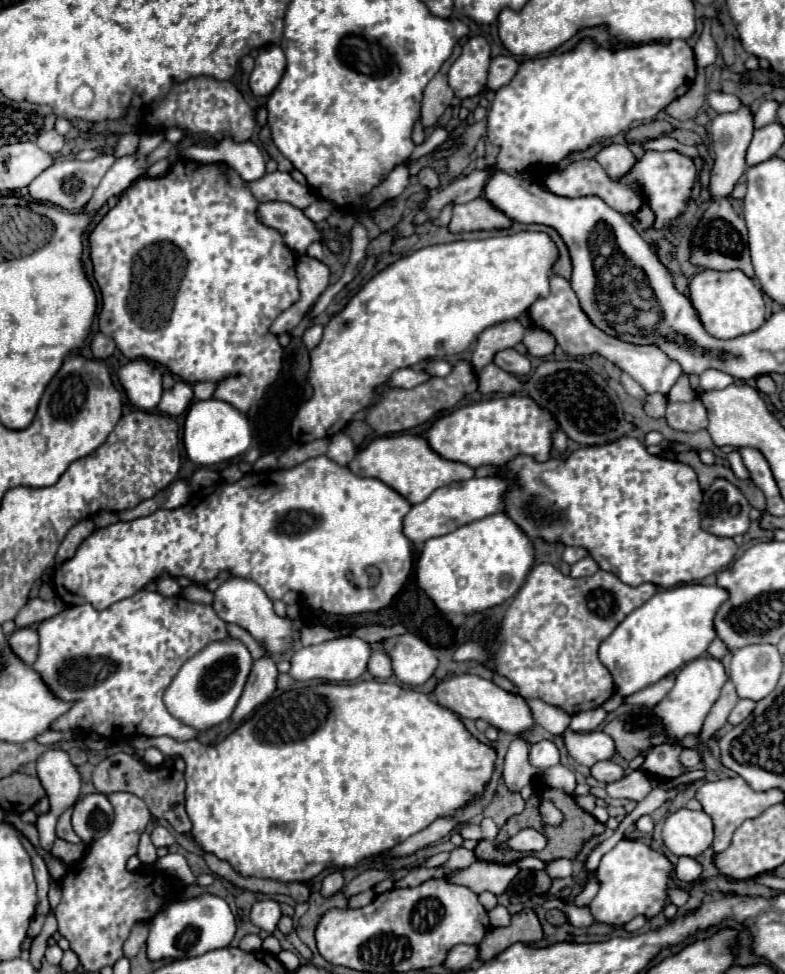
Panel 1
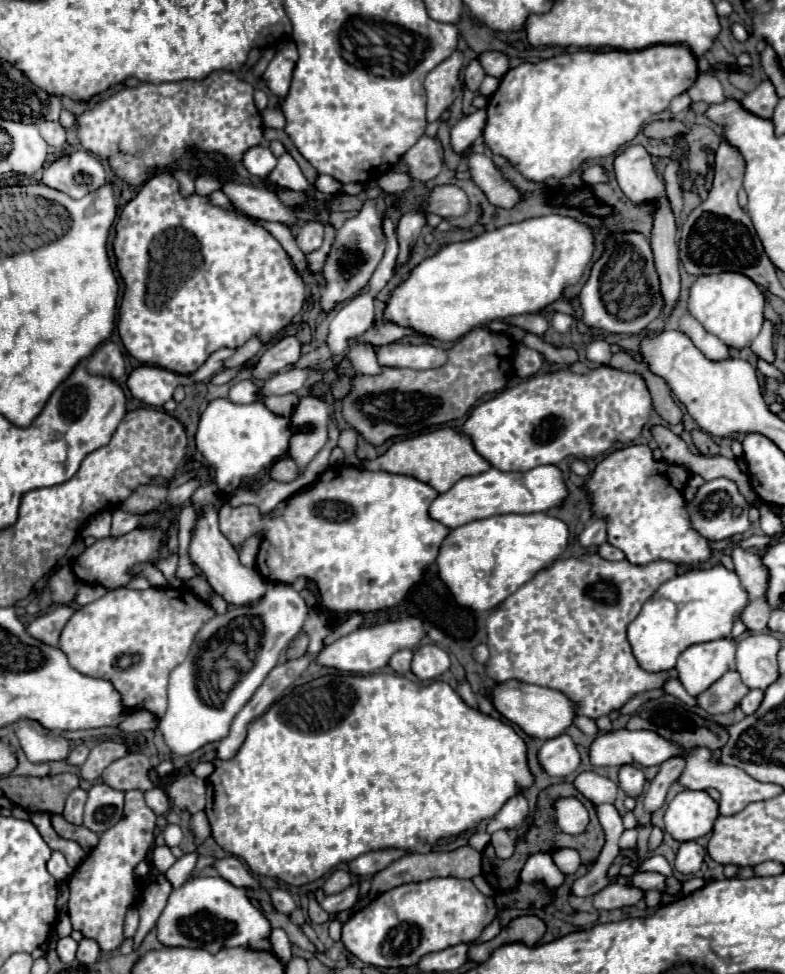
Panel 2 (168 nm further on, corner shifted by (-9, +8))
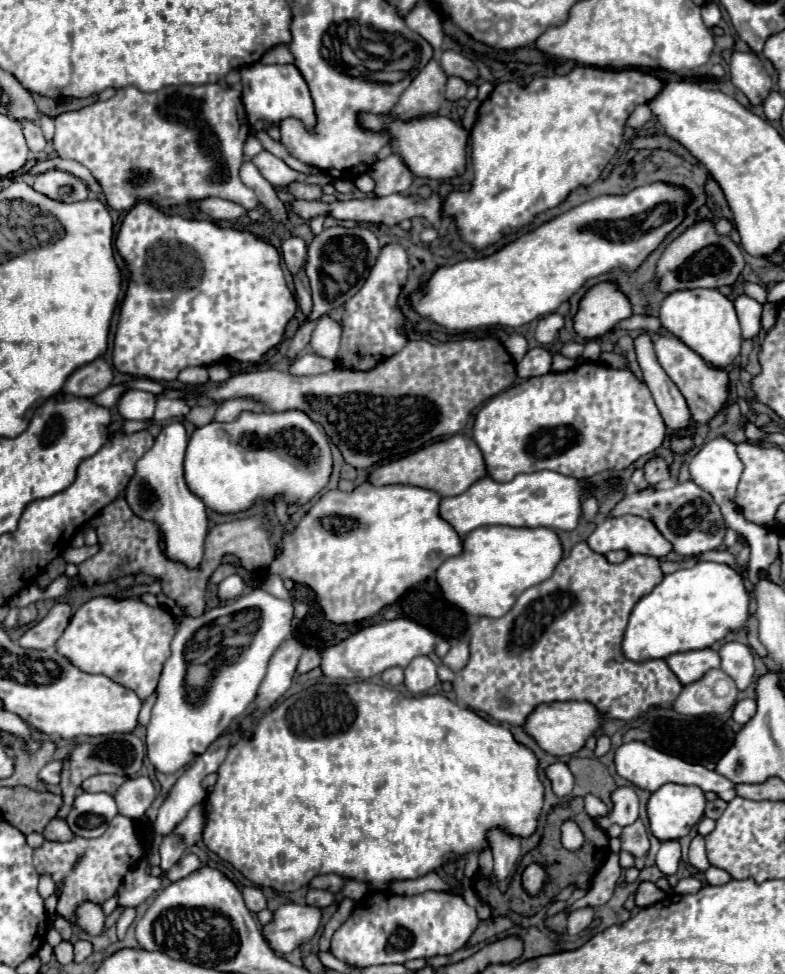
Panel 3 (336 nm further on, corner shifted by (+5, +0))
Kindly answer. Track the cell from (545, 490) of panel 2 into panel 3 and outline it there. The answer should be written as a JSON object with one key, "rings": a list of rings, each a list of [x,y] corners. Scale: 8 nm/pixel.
{"rings":[[[542,470],[532,474],[520,474],[510,482],[494,482],[492,478],[482,478],[472,484],[464,494],[454,498],[444,498],[440,514],[460,532],[464,538],[480,526],[506,524],[506,526],[526,526],[538,528],[546,526],[552,530],[574,530],[582,516],[584,494],[594,496],[598,490],[596,484],[582,482],[574,476],[564,476],[558,472]]]}

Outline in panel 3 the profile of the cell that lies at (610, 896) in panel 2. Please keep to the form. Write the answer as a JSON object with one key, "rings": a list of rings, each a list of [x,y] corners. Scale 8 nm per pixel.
{"rings":[[[582,908],[582,910],[576,910],[568,916],[568,926],[566,926],[566,932],[568,934],[580,934],[584,928],[588,928],[588,924],[592,922],[592,908]]]}

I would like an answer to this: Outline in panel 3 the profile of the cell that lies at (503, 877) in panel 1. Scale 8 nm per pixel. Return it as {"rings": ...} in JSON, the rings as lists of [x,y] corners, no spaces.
{"rings":[[[530,864],[522,874],[522,884],[528,894],[538,894],[544,884],[544,870],[538,864]]]}

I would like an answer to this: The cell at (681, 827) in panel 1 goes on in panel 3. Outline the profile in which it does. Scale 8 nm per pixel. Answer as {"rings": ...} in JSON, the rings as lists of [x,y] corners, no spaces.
{"rings":[[[668,782],[650,794],[650,800],[646,804],[650,832],[658,840],[678,840],[678,838],[686,836],[700,822],[700,818],[704,816],[704,806],[706,806],[706,796],[704,796],[702,788]]]}

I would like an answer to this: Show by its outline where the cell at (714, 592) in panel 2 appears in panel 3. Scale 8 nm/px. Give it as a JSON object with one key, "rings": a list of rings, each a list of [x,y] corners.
{"rings":[[[698,562],[692,568],[668,574],[634,606],[622,642],[624,656],[642,662],[648,658],[668,658],[676,652],[708,648],[728,632],[744,626],[748,620],[748,604],[750,596],[744,582],[728,564]]]}

